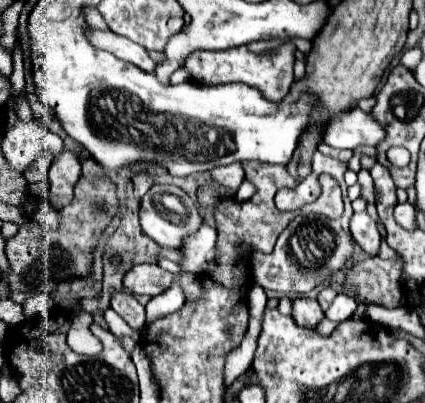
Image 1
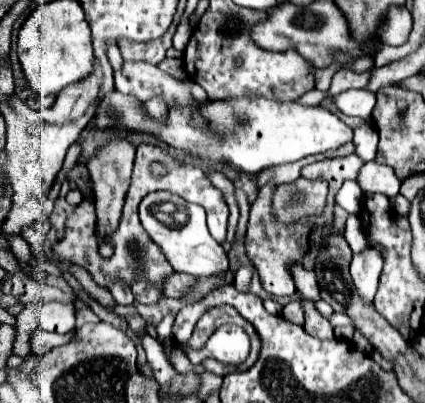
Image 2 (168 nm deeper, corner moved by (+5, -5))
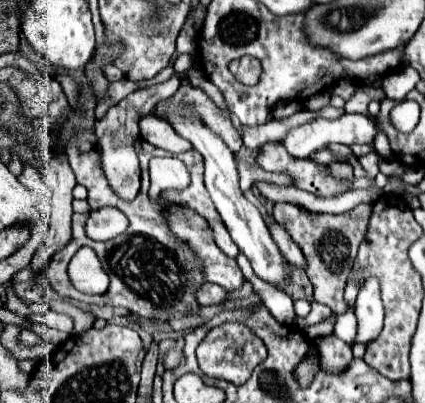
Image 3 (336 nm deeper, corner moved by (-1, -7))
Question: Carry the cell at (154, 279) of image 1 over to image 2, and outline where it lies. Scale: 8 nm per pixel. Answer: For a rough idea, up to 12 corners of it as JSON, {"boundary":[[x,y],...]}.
{"boundary":[[171,273],[163,281],[167,297],[181,297],[191,289],[195,277]]}

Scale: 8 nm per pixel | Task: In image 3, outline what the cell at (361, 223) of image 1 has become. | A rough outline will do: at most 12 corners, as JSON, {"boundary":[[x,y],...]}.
{"boundary":[[369,279],[355,303],[355,343],[369,345],[383,329],[377,279]]}

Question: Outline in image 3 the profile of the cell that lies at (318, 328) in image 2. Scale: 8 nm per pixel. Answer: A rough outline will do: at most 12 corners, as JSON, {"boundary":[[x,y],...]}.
{"boundary":[[319,337],[321,367],[341,373],[353,361],[351,345]]}

